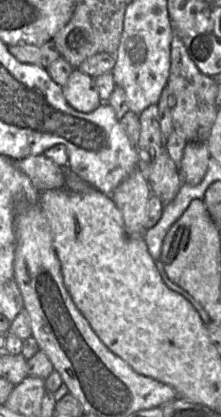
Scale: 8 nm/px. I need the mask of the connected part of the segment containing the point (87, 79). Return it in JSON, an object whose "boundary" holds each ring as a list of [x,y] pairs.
{"boundary":[[[73,69],[67,83],[62,87],[62,91],[66,101],[75,110],[91,113],[101,105],[94,79],[79,69]]]}

